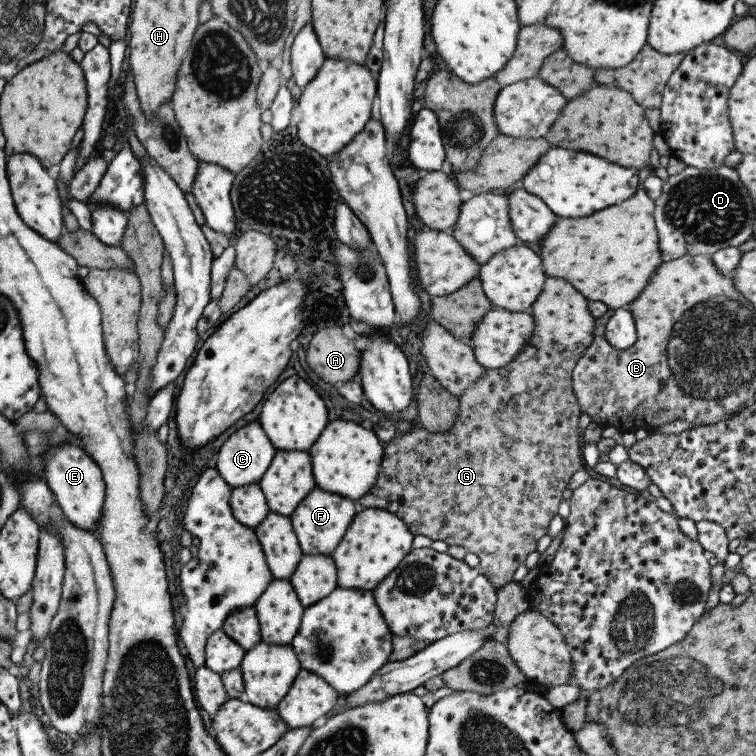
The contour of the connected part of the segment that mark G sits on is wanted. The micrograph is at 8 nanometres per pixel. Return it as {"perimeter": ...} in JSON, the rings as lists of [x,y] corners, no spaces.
{"perimeter":[[[546,277],[543,281],[541,292],[531,305],[529,313],[532,316],[534,327],[532,328],[532,334],[528,336],[527,342],[523,344],[523,348],[504,367],[483,371],[483,374],[458,396],[456,419],[452,422],[448,431],[430,433],[421,426],[399,425],[403,434],[399,434],[399,438],[394,435],[388,442],[383,444],[384,451],[380,462],[379,474],[373,486],[361,498],[356,500],[358,508],[383,508],[398,516],[413,536],[422,534],[432,541],[443,540],[447,546],[457,545],[463,547],[466,552],[473,552],[479,559],[478,569],[481,574],[496,589],[513,581],[511,576],[513,576],[517,566],[527,558],[530,552],[535,551],[535,543],[541,536],[546,534],[549,521],[552,516],[556,515],[557,506],[562,500],[561,492],[565,490],[570,476],[583,468],[583,460],[578,445],[580,440],[577,438],[581,433],[577,428],[577,421],[582,412],[573,394],[571,381],[575,363],[582,357],[593,338],[594,318],[589,314],[588,300],[581,296],[581,293],[577,292],[577,289],[573,288],[573,285],[566,280]]]}

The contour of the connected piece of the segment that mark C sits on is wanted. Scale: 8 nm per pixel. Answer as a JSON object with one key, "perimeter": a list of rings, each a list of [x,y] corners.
{"perimeter":[[[257,421],[251,422],[237,429],[223,442],[215,454],[214,467],[231,488],[244,487],[258,482],[270,465],[275,451],[263,427]]]}

